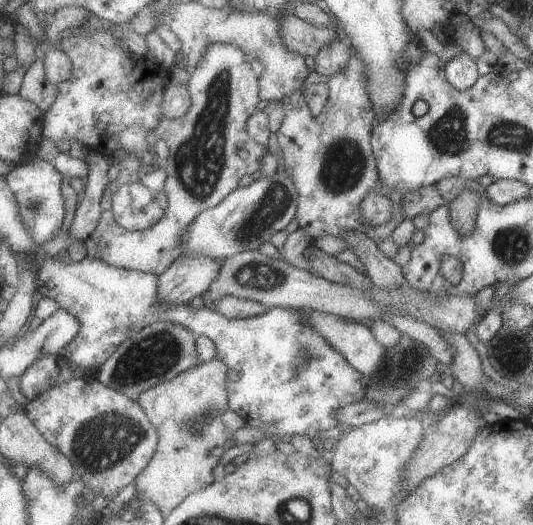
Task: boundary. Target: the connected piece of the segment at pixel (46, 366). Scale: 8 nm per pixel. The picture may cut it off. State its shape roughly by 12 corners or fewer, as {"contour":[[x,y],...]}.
{"contour":[[43,355],[19,380],[30,401],[60,382],[58,356]]}

